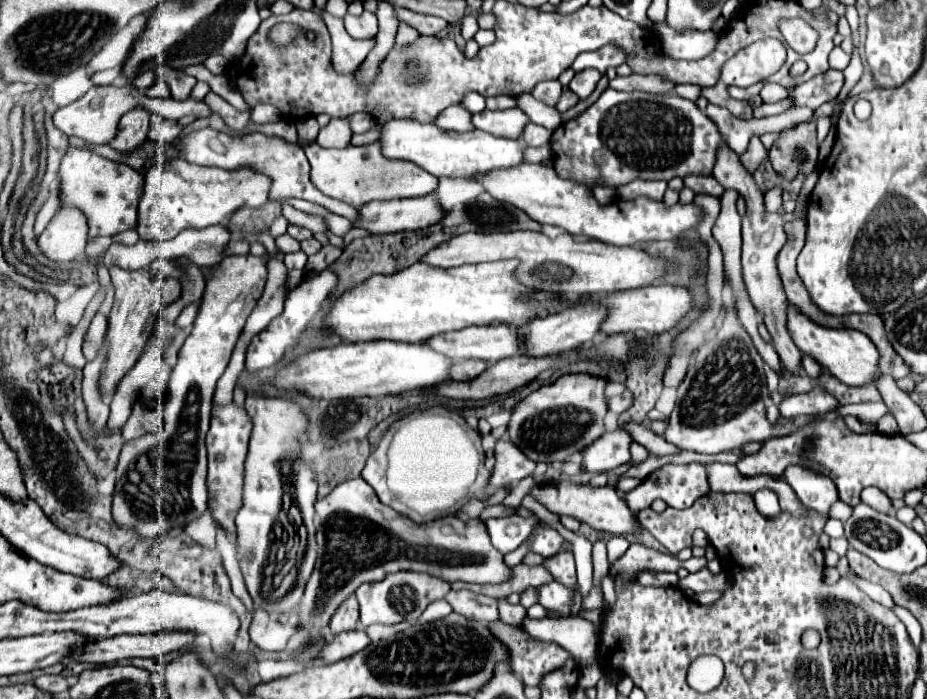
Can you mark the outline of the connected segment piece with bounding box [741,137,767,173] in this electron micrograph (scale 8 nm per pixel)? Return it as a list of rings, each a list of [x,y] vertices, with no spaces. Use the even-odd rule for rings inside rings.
[[[751,137],[751,143],[749,143],[747,153],[741,155],[741,161],[743,161],[743,165],[747,167],[747,171],[753,173],[753,171],[761,165],[761,161],[763,161],[765,157],[767,157],[767,149],[763,147],[761,139],[759,139],[759,137]]]

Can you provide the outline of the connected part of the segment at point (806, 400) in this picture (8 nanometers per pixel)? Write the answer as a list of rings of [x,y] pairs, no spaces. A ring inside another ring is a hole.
[[[815,389],[805,395],[791,395],[785,397],[779,405],[779,413],[783,419],[791,419],[797,415],[825,415],[833,411],[839,403],[829,393]],[[829,407],[829,409],[827,409]]]

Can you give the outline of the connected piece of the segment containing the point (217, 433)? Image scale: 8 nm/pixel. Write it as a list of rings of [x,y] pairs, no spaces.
[[[237,403],[213,407],[213,411],[211,411],[211,429],[207,433],[209,513],[211,513],[213,521],[219,527],[223,527],[231,537],[237,537],[235,515],[241,509],[241,501],[243,501],[245,457],[247,457],[247,451],[249,451],[251,429],[253,429],[253,423],[251,423],[249,413],[243,407],[239,407]]]

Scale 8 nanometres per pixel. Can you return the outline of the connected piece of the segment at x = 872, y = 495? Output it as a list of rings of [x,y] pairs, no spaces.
[[[877,487],[863,489],[861,501],[865,501],[867,505],[871,505],[873,509],[879,509],[881,513],[891,513],[891,501],[889,501],[889,497],[881,489],[877,489]]]

